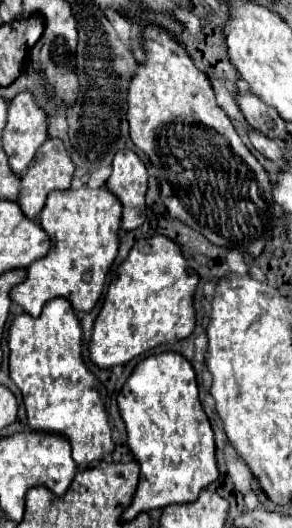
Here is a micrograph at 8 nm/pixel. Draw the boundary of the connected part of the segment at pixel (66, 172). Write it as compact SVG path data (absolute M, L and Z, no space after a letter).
M47 139L33 163L27 167L27 171L21 175L21 193L19 193L19 205L23 209L23 213L29 217L29 219L37 219L39 217L39 211L43 209L45 205L45 199L51 191L55 189L69 189L71 187L71 179L73 179L73 173L75 173L75 165L71 161L71 157L67 155L67 149L63 145L61 139Z

